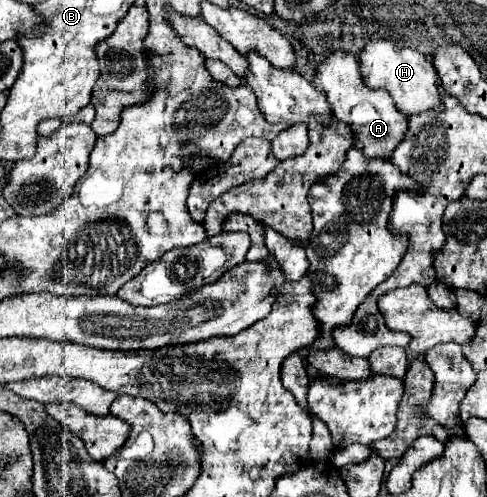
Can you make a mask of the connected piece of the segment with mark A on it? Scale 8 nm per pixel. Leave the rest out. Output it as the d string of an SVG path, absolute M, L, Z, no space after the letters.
M334 50L326 58L328 60L324 60L324 64L320 64L316 70L314 86L326 94L334 118L346 122L352 128L354 142L364 150L368 158L390 160L408 130L408 118L394 108L394 102L386 90L372 90L366 86L358 60L350 52Z

